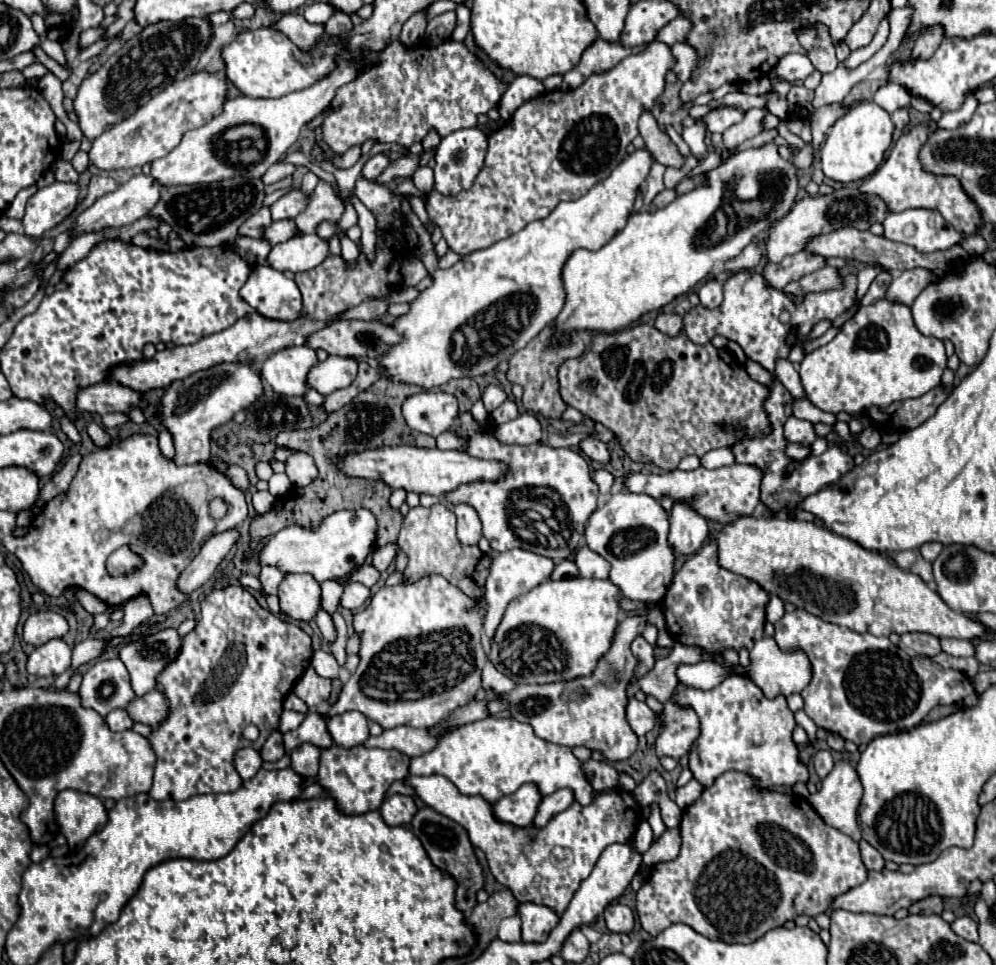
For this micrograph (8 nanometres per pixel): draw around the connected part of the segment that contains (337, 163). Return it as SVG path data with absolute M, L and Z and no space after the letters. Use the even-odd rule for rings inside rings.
M355 145L355 147L351 147L343 157L333 159L331 163L333 163L335 169L351 169L359 159L361 159L361 147Z

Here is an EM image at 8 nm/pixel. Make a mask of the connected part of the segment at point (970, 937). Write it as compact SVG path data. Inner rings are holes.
M969 917L955 919L955 921L951 923L951 929L953 929L959 937L963 937L965 941L973 941L973 943L979 941L979 937L977 937L977 923L975 923L973 919L969 919Z

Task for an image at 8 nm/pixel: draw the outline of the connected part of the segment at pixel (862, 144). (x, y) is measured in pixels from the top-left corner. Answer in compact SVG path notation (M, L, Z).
M861 101L849 107L845 115L839 117L835 125L827 131L827 139L821 149L821 167L825 177L839 183L851 183L871 175L881 165L887 149L891 147L893 129L895 127L889 113L881 109L875 101Z

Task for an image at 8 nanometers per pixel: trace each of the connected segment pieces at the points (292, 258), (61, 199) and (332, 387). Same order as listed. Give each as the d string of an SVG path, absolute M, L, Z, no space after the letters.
M297 233L289 241L275 245L267 261L277 271L289 269L293 273L299 273L299 271L315 269L325 261L327 255L329 255L329 243L321 241L317 233L311 233L311 235Z
M55 181L39 189L29 201L23 217L23 229L29 237L41 237L59 225L79 203L79 185Z
M331 355L323 363L315 365L309 375L307 383L311 389L317 389L323 395L329 395L337 389L349 387L357 377L357 361L351 357L337 357Z

